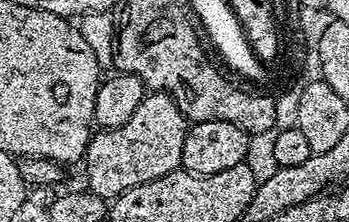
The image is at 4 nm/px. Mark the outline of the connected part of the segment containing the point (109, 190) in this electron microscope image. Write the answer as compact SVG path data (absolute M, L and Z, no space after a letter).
M164 92L145 95L138 110L122 126L97 131L89 139L82 161L88 175L87 191L111 202L126 190L142 186L142 182L154 182L154 178L162 178L180 168L182 142L186 142L189 125L185 113L184 116L180 113L172 98Z

